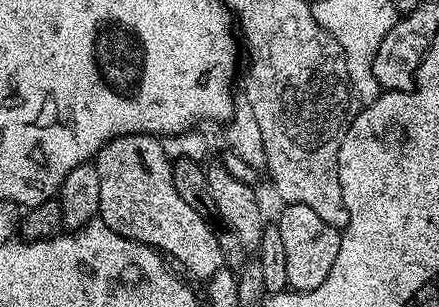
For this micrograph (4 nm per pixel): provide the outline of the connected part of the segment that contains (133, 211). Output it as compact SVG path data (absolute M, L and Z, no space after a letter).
M124 134L102 146L95 159L99 172L97 212L100 221L104 222L107 228L119 232L122 240L139 242L162 255L170 254L187 273L194 274L194 279L207 280L225 266L224 254L219 248L215 230L205 223L206 215L191 208L176 192L172 179L173 162L165 155L165 146L161 142L164 141L160 137L151 134Z

